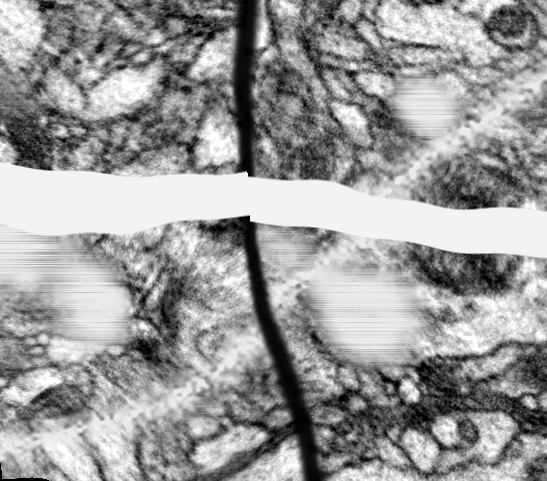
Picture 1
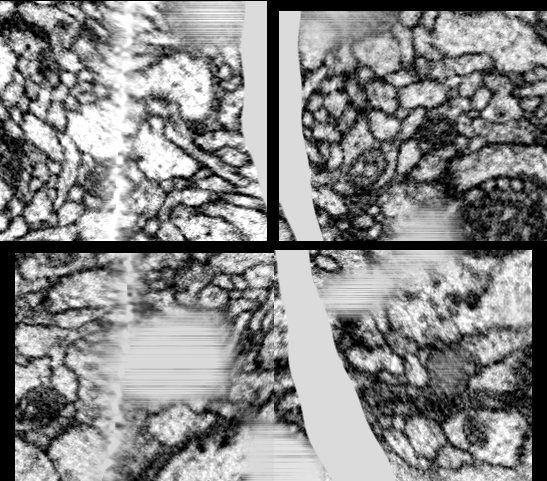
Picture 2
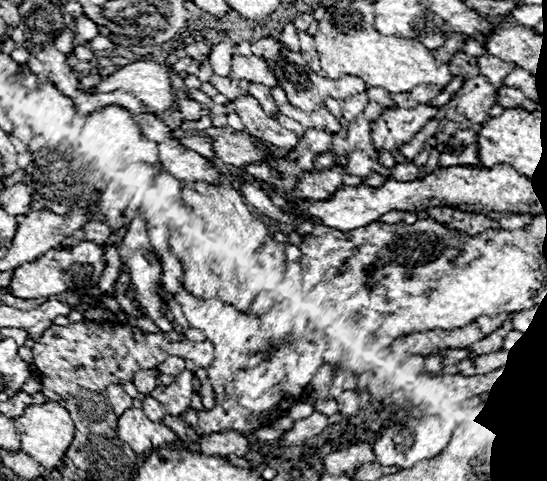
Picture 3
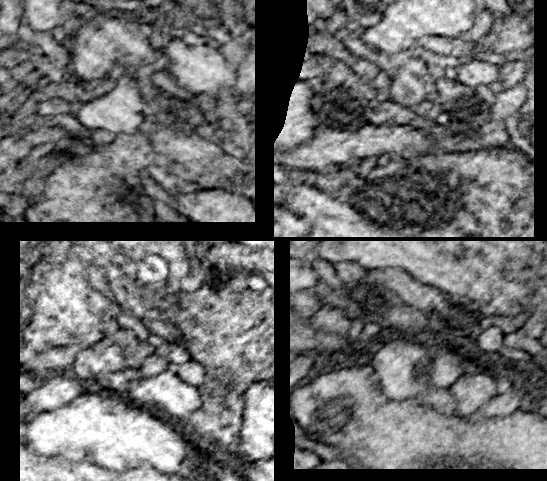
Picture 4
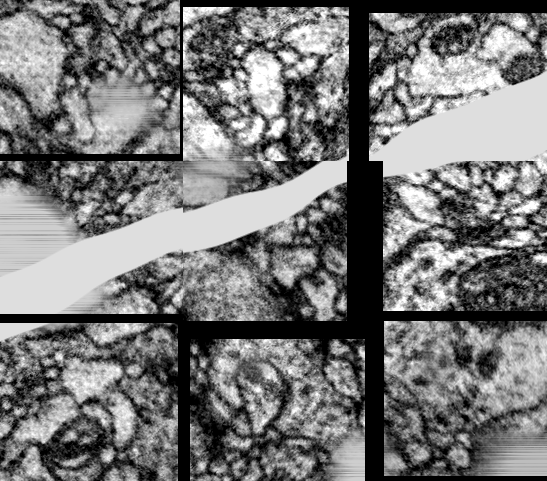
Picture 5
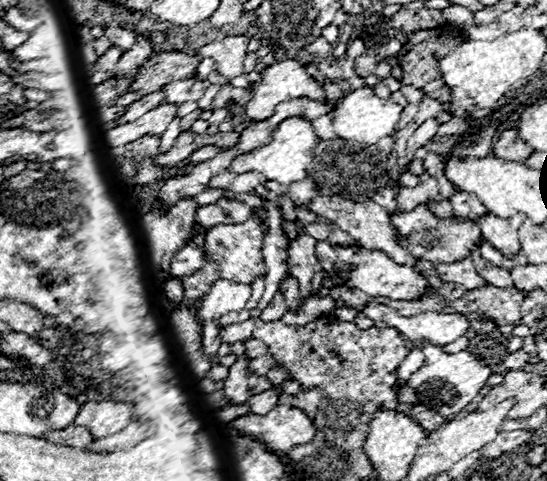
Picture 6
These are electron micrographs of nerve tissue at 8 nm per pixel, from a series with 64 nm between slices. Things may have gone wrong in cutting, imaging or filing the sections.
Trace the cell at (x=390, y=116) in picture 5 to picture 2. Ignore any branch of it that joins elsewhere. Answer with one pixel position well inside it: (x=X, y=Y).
(x=381, y=52)

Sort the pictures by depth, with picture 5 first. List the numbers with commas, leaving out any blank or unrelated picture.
5, 1, 4, 2, 6, 3

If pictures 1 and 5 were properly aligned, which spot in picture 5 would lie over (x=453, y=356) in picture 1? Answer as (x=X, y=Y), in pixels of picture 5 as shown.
(x=508, y=413)

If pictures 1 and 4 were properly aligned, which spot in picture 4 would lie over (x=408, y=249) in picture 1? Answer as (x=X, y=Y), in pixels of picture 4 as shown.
(x=469, y=200)

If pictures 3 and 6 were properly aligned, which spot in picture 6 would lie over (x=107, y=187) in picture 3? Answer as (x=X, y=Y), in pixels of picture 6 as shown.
(x=306, y=186)

